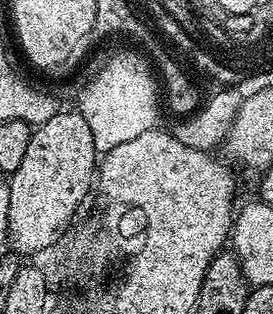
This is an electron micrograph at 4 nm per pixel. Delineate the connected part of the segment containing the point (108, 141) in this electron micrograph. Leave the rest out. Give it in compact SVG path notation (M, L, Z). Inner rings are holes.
M120 52L112 56L96 72L96 77L80 92L78 111L86 123L90 125L90 134L94 134L94 146L97 153L103 154L114 150L114 146L122 146L122 142L130 142L130 138L138 138L138 134L146 134L146 130L157 127L160 116L161 97L158 94L158 80L152 77L148 64L136 52Z

